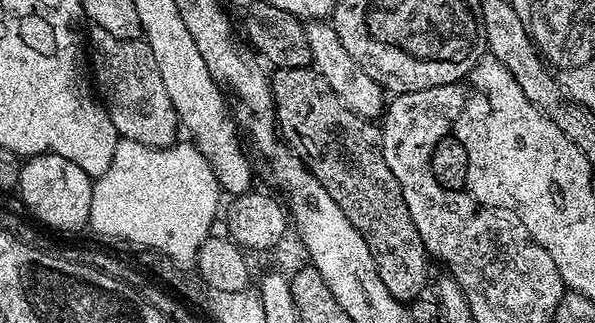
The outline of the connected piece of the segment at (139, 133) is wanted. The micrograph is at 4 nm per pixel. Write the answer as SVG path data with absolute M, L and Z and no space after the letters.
M96 27L90 30L87 33L87 49L88 52L89 49L93 52L93 73L97 76L98 85L96 88L118 134L124 140L143 143L152 149L168 149L178 140L179 122L175 107L167 96L167 87L163 87L155 55L151 55L151 47L143 39L115 39L111 31Z

